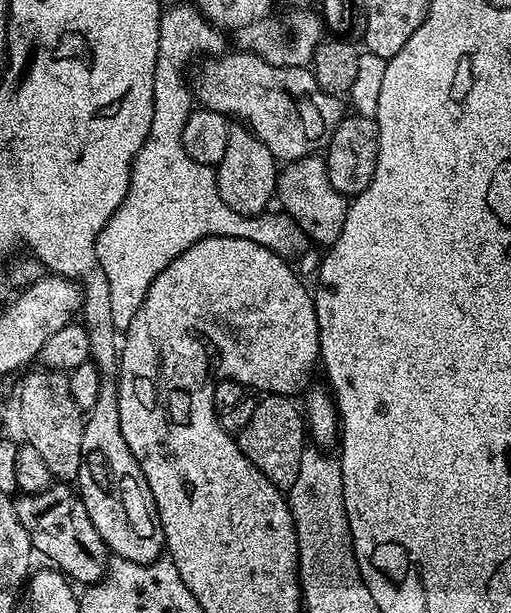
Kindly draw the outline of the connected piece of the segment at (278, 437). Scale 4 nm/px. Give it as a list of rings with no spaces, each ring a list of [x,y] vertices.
[[[265,394],[260,397],[255,406],[255,414],[251,417],[251,422],[244,426],[241,432],[235,436],[237,445],[247,454],[247,458],[276,486],[282,490],[288,490],[295,486],[295,478],[299,475],[299,458],[307,446],[307,425],[298,401],[293,396],[275,396]]]

